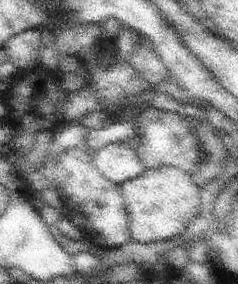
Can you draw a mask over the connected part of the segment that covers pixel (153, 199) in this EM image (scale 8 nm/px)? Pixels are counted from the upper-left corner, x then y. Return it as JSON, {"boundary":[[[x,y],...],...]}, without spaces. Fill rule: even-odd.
{"boundary":[[[177,167],[146,170],[140,177],[125,181],[120,189],[129,215],[131,238],[140,244],[174,240],[200,217],[201,191],[191,174]]]}

